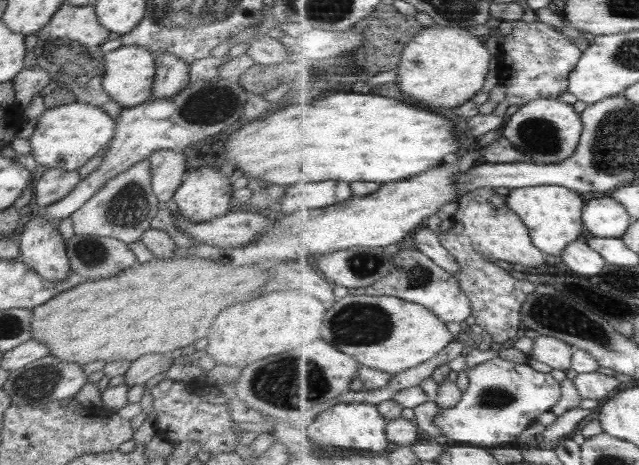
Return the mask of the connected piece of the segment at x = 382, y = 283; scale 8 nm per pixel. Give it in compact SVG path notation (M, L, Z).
M417 248L413 250L400 249L393 259L393 270L374 285L370 285L368 292L373 297L393 296L414 304L426 306L437 316L448 323L454 321L463 326L464 321L473 315L473 303L466 296L462 285L454 274L448 273L442 266L434 263L425 253Z

